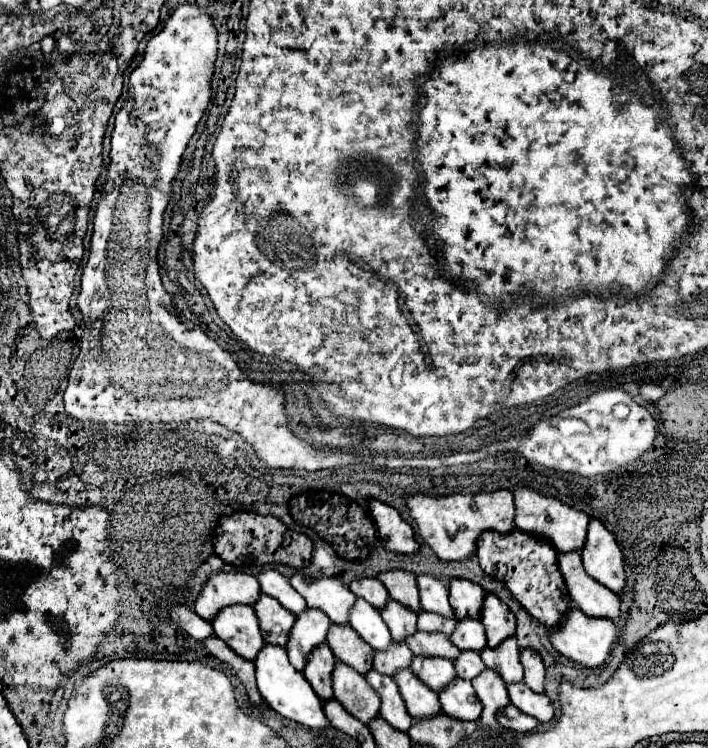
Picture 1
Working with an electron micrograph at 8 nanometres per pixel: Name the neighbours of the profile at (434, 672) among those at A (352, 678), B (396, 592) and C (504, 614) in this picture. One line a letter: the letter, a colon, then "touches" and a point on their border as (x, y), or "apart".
A: apart
B: apart
C: apart

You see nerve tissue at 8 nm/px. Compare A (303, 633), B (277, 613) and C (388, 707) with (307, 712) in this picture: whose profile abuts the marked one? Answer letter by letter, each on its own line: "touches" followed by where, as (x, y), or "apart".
A: touches (290, 662)
B: touches (276, 644)
C: apart

